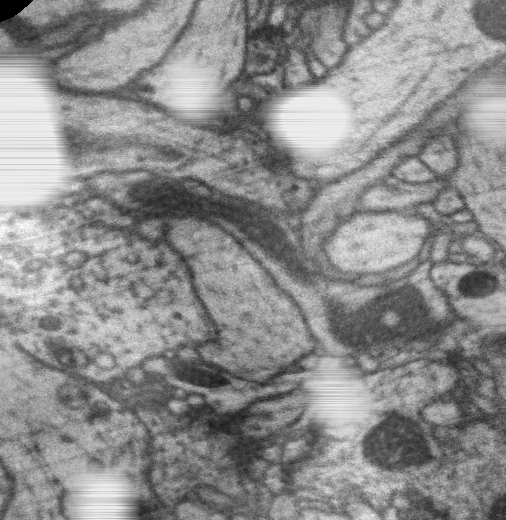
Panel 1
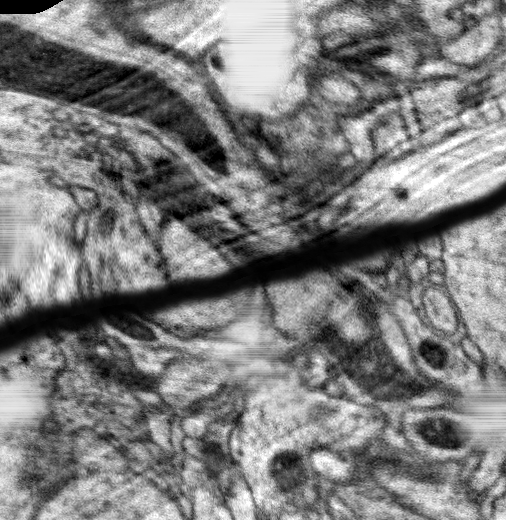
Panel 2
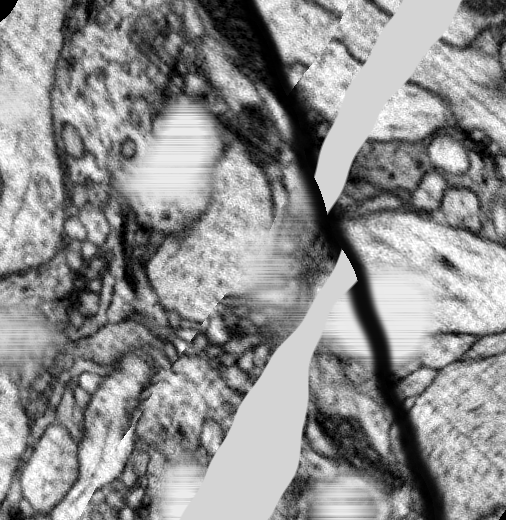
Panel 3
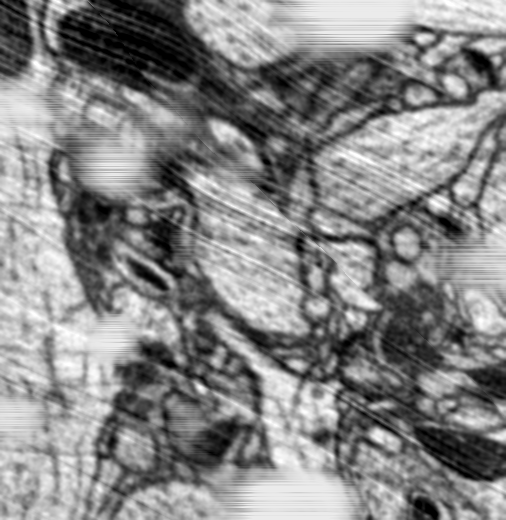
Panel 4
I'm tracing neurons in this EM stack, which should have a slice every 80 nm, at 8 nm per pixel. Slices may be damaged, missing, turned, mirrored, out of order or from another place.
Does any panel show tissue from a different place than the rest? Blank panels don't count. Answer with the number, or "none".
none

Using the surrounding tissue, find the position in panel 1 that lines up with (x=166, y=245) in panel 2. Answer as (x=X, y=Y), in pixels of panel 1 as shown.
(x=162, y=238)

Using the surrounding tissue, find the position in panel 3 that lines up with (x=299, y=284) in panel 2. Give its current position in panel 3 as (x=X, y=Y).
(x=287, y=326)

